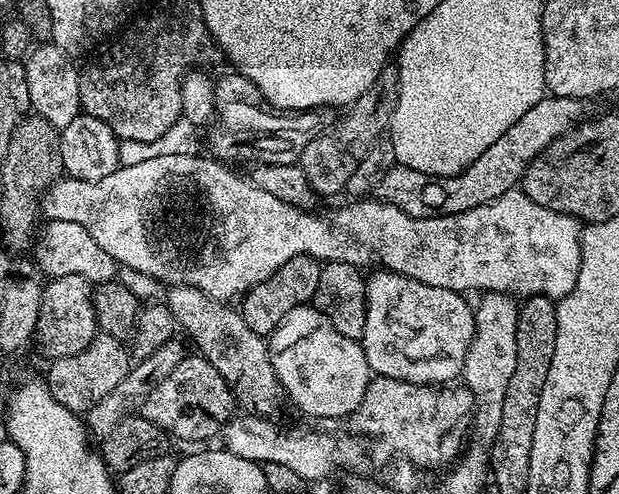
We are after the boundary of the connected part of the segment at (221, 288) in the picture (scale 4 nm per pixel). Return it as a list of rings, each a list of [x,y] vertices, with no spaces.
[[[163,154],[159,158],[148,158],[147,162],[139,162],[138,165],[120,166],[113,173],[107,175],[105,178],[100,178],[98,181],[77,180],[71,175],[66,175],[64,178],[54,180],[49,185],[43,199],[40,201],[39,208],[44,215],[46,212],[46,217],[49,220],[79,222],[79,226],[83,226],[83,230],[87,230],[87,234],[91,234],[91,238],[95,238],[95,242],[99,242],[99,246],[103,246],[103,250],[107,250],[107,254],[111,254],[111,258],[116,260],[118,265],[125,265],[131,267],[132,270],[142,271],[143,274],[153,275],[157,280],[169,286],[186,284],[192,288],[198,288],[199,290],[203,290],[203,294],[207,294],[213,300],[222,302],[232,301],[232,296],[234,298],[244,296],[256,284],[263,282],[267,278],[271,278],[271,274],[275,274],[275,270],[279,270],[279,266],[283,266],[283,262],[287,262],[290,258],[295,258],[296,256],[310,256],[322,262],[334,260],[335,262],[347,262],[348,264],[358,266],[377,263],[375,265],[380,266],[382,269],[389,269],[390,272],[405,275],[421,283],[426,283],[427,286],[445,287],[447,290],[462,294],[469,294],[472,288],[478,288],[478,293],[481,294],[500,292],[512,294],[517,298],[549,296],[555,302],[562,300],[567,294],[571,294],[571,290],[579,278],[581,233],[583,231],[582,221],[577,220],[574,216],[559,214],[555,210],[547,210],[547,206],[539,206],[539,202],[531,202],[531,198],[523,190],[508,192],[499,198],[495,198],[489,204],[475,206],[471,210],[463,210],[463,214],[447,214],[446,216],[436,216],[435,218],[411,218],[411,214],[403,214],[403,210],[399,210],[390,204],[385,204],[382,200],[361,198],[356,202],[349,202],[353,204],[343,205],[330,220],[324,220],[323,217],[316,216],[318,214],[316,211],[296,208],[279,198],[274,198],[272,194],[266,194],[265,191],[259,190],[259,186],[255,186],[242,173],[240,176],[239,173],[232,172],[229,169],[232,167],[228,163],[216,158],[210,158],[208,155],[206,156],[205,154],[191,157],[178,154]]]

